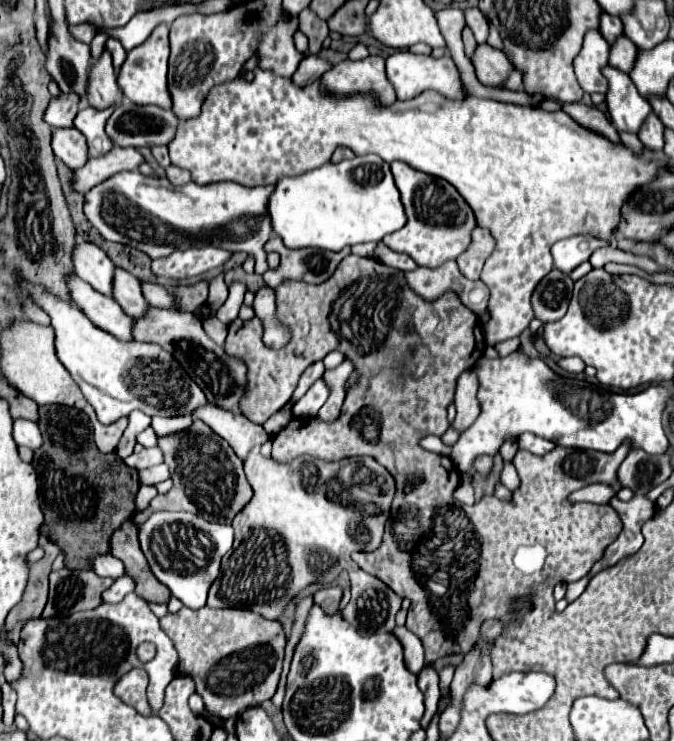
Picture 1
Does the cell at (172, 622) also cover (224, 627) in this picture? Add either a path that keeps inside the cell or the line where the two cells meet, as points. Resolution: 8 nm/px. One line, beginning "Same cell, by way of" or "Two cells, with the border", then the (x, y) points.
Same cell, by way of (218, 638)

